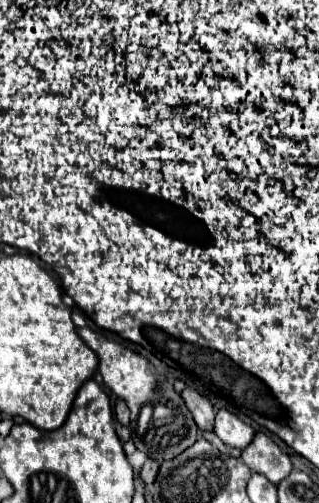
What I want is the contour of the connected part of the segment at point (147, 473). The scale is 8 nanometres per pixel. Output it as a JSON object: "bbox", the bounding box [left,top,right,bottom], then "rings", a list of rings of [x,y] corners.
{"bbox":[141,459,159,487],"rings":[[[147,459],[141,467],[141,479],[145,481],[145,485],[149,487],[153,481],[155,481],[155,475],[159,471],[159,463],[155,459]]]}

